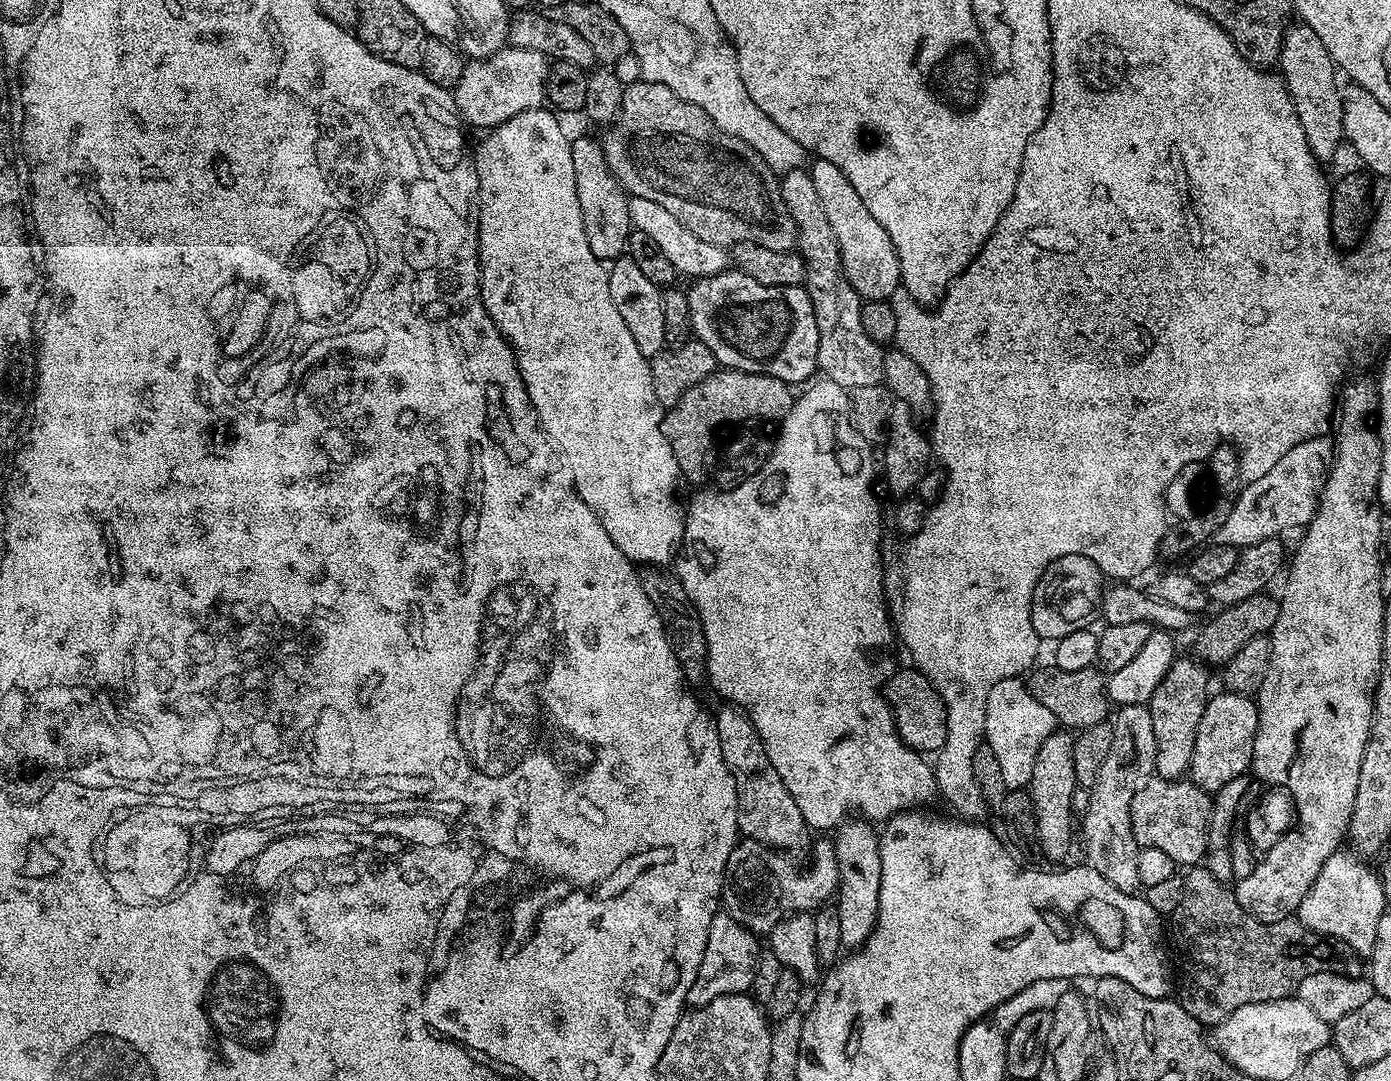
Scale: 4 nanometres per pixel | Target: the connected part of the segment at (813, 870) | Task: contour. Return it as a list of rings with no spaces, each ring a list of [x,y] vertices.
[[[745,839],[743,842],[737,843],[735,850],[726,862],[722,893],[723,911],[736,919],[742,926],[746,926],[757,934],[771,932],[777,922],[786,916],[791,916],[793,912],[812,912],[825,902],[831,901],[840,883],[836,845],[831,839],[817,842],[816,849],[812,852],[812,866],[808,872],[799,872],[784,856],[787,855],[768,848],[765,844],[759,844],[757,840]]]

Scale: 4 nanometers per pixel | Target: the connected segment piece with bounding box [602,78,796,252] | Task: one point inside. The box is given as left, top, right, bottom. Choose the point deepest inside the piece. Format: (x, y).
(661, 147)

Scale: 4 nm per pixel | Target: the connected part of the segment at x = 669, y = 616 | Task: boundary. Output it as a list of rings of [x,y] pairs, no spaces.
[[[648,566],[640,572],[642,590],[646,590],[646,598],[650,598],[654,610],[664,623],[664,629],[668,635],[670,646],[674,650],[674,658],[678,658],[680,670],[684,674],[685,681],[703,681],[706,676],[706,634],[702,630],[702,622],[694,602],[690,602],[690,594],[682,586],[682,582],[676,577],[675,571],[665,570],[660,566]]]

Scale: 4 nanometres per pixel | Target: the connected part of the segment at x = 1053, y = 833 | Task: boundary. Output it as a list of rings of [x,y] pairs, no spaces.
[[[1057,730],[1042,742],[1038,758],[1034,758],[1034,774],[1030,795],[1036,807],[1036,842],[1048,860],[1064,860],[1072,848],[1072,799],[1078,793],[1072,753],[1073,733]]]

